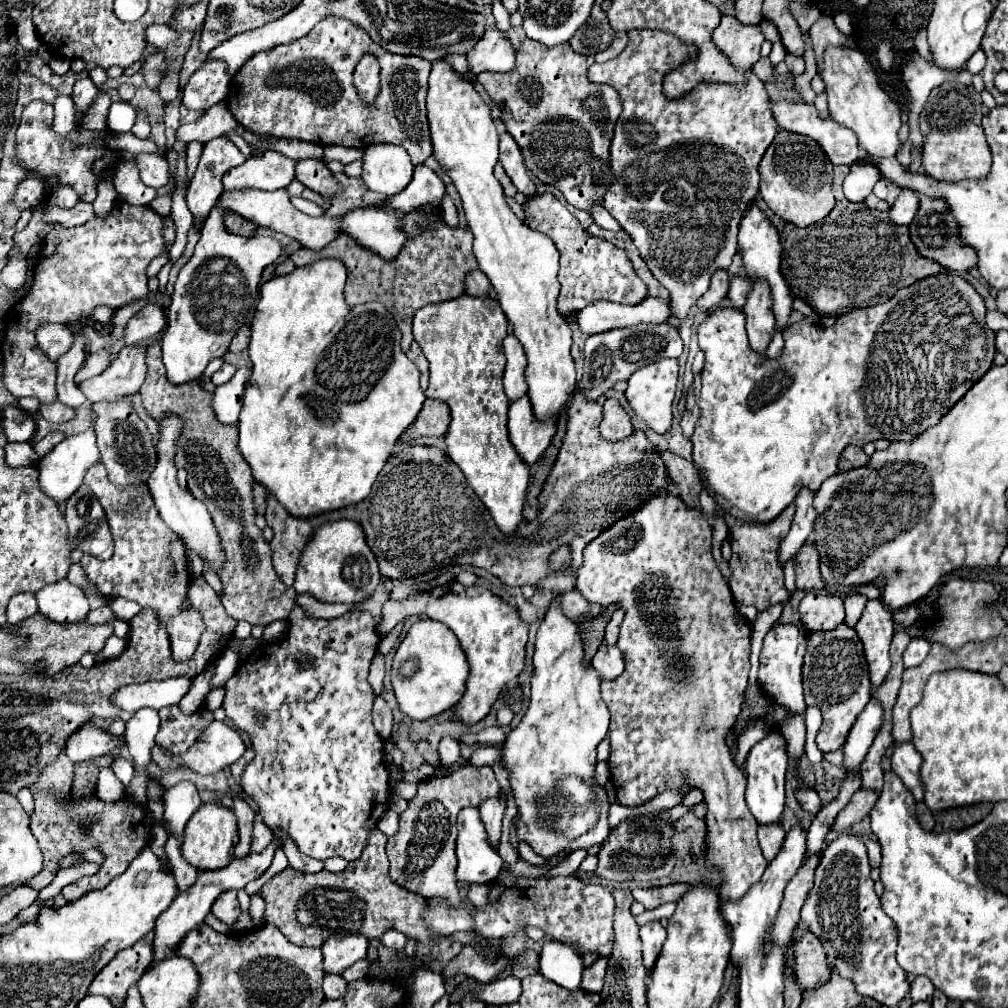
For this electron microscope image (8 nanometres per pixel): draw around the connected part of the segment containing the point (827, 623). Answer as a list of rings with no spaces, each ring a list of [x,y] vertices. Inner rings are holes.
[[[809,592],[799,604],[801,626],[809,632],[831,630],[845,618],[843,598],[839,596],[815,596]]]

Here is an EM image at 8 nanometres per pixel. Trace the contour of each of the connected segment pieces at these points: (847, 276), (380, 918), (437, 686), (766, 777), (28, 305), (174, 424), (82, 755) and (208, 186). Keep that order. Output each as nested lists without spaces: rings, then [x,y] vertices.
[[[835,166],[833,192],[835,192],[837,204],[823,222],[807,226],[807,228],[799,228],[799,226],[785,222],[785,228],[781,232],[781,244],[783,244],[781,274],[787,280],[791,294],[795,298],[803,298],[821,316],[827,316],[827,314],[839,316],[843,308],[875,306],[879,302],[885,302],[887,294],[893,294],[899,288],[911,286],[913,282],[943,270],[933,260],[927,260],[927,258],[919,256],[919,252],[915,252],[907,226],[899,226],[899,224],[891,222],[887,212],[871,210],[865,204],[853,204],[843,196],[841,178],[845,178],[847,172],[849,172],[847,166]]]
[[[375,828],[361,858],[349,862],[339,874],[327,870],[303,874],[287,868],[273,876],[259,890],[259,896],[265,900],[263,922],[275,924],[293,944],[311,948],[321,948],[323,940],[331,934],[363,934],[365,938],[379,938],[389,928],[399,930],[417,942],[429,942],[433,936],[421,920],[423,908],[427,908],[425,898],[399,888],[389,878],[385,842],[387,838]]]
[[[421,618],[409,628],[395,652],[391,684],[401,712],[413,720],[427,720],[459,702],[465,692],[467,674],[469,666],[455,634],[441,622]]]
[[[779,730],[769,732],[761,742],[757,742],[743,766],[743,774],[747,778],[747,790],[745,790],[745,800],[751,810],[751,814],[757,818],[761,824],[773,824],[781,820],[781,812],[785,808],[785,770],[787,770],[787,760],[783,760],[785,754],[785,744],[781,742],[783,738],[779,736]]]
[[[125,204],[125,214],[111,212],[107,218],[93,218],[77,228],[55,228],[43,242],[39,262],[33,270],[33,282],[29,292],[9,310],[7,330],[3,340],[3,384],[15,398],[37,398],[41,404],[51,404],[57,400],[55,378],[57,366],[38,346],[35,340],[35,326],[41,322],[77,322],[83,316],[91,316],[91,310],[97,304],[105,304],[113,310],[127,306],[133,300],[145,298],[149,294],[145,268],[153,258],[165,252],[167,242],[163,238],[165,218],[149,206],[131,206]]]
[[[165,416],[163,422],[161,422],[161,432],[159,432],[159,458],[157,458],[157,466],[155,466],[155,472],[151,474],[147,486],[149,486],[149,492],[151,492],[151,498],[159,510],[159,516],[161,520],[177,534],[181,536],[181,540],[199,552],[199,556],[203,558],[205,566],[211,570],[211,572],[217,572],[223,564],[225,564],[225,554],[221,550],[221,540],[219,540],[219,534],[215,532],[213,528],[213,520],[205,508],[203,502],[199,500],[193,500],[191,492],[189,490],[181,490],[179,484],[177,484],[177,468],[173,464],[173,454],[175,454],[175,440],[179,438],[179,432],[183,428],[183,422],[177,418],[177,416]]]
[[[85,722],[83,728],[73,732],[67,740],[65,752],[71,762],[83,762],[95,756],[105,756],[125,744],[125,736],[113,736],[107,730]]]
[[[215,138],[203,146],[201,162],[187,190],[187,206],[195,218],[203,220],[219,194],[223,192],[221,178],[233,166],[241,166],[247,158],[227,138]]]

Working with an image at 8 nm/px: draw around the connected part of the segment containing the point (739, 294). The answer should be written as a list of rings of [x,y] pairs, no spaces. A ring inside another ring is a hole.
[[[733,278],[731,286],[729,286],[729,300],[731,300],[737,308],[743,308],[743,300],[747,300],[747,288],[749,288],[749,280]]]

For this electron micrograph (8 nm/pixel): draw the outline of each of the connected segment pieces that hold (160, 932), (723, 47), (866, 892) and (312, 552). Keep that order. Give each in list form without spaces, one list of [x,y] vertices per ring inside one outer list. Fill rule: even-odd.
[[[275,834],[271,844],[261,852],[261,854],[255,854],[255,852],[249,852],[247,856],[243,858],[235,858],[229,866],[225,866],[223,870],[213,870],[213,872],[201,872],[197,876],[197,880],[189,886],[189,890],[185,892],[179,892],[177,898],[173,900],[173,904],[167,908],[167,912],[163,912],[159,916],[159,920],[155,922],[155,962],[159,960],[165,960],[167,956],[171,956],[171,948],[175,948],[175,944],[179,944],[179,940],[183,940],[183,936],[199,926],[205,916],[211,912],[211,904],[215,902],[215,898],[227,890],[241,890],[245,888],[251,880],[257,880],[263,872],[267,872],[267,868],[271,866],[273,862],[273,856],[275,856],[275,850],[281,848],[281,838]]]
[[[723,16],[721,24],[713,30],[711,40],[737,70],[749,72],[759,60],[759,50],[765,38],[761,28],[747,28],[745,24],[739,24],[737,18]]]
[[[841,834],[821,852],[821,864],[815,872],[815,884],[811,888],[811,896],[807,898],[807,904],[801,910],[801,920],[823,942],[831,968],[841,978],[851,980],[855,984],[857,994],[869,996],[883,1006],[897,1006],[907,996],[909,982],[907,982],[907,974],[895,960],[895,948],[897,948],[895,924],[879,908],[879,896],[873,890],[873,880],[869,872],[871,866],[867,860],[867,848],[863,840],[857,838],[855,834]]]
[[[337,520],[319,526],[305,544],[293,588],[297,592],[309,590],[319,602],[359,602],[375,592],[381,582],[377,560],[365,542],[363,528],[353,520]]]

